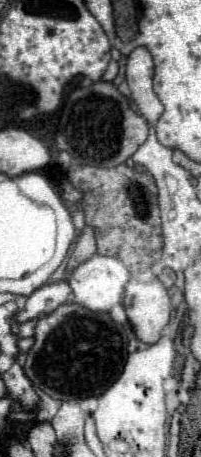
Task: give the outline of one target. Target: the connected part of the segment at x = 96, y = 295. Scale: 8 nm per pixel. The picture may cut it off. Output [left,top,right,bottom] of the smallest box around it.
[72,254,130,310]

